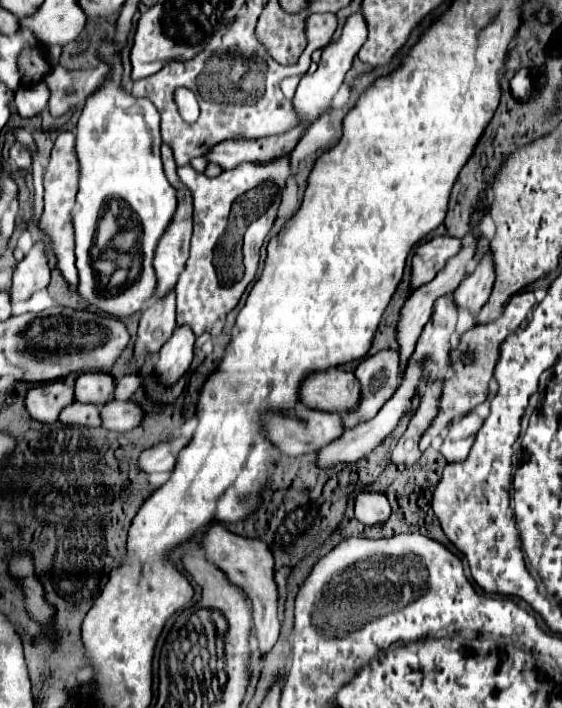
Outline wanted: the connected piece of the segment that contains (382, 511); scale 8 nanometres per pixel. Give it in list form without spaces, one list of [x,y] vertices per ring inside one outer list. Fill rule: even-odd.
[[[360,490],[354,500],[354,516],[366,526],[382,524],[390,516],[390,504],[382,492]]]

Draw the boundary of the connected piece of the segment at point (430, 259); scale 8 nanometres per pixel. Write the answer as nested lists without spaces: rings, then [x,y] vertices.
[[[436,236],[418,246],[412,258],[412,274],[410,274],[410,290],[430,282],[438,270],[444,268],[446,260],[456,256],[462,246],[462,240],[452,236]]]

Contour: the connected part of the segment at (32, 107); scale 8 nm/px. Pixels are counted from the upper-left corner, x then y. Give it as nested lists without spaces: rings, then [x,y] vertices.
[[[38,82],[34,86],[28,86],[28,88],[18,88],[16,90],[16,108],[20,112],[20,116],[24,118],[30,118],[30,116],[36,116],[40,114],[48,100],[50,100],[50,90],[48,90],[48,84],[46,82]]]

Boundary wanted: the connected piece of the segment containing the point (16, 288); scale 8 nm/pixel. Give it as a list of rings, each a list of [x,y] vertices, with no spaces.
[[[38,240],[22,262],[14,268],[10,298],[12,302],[28,300],[34,292],[46,288],[50,282],[50,266],[46,256],[46,242]]]

